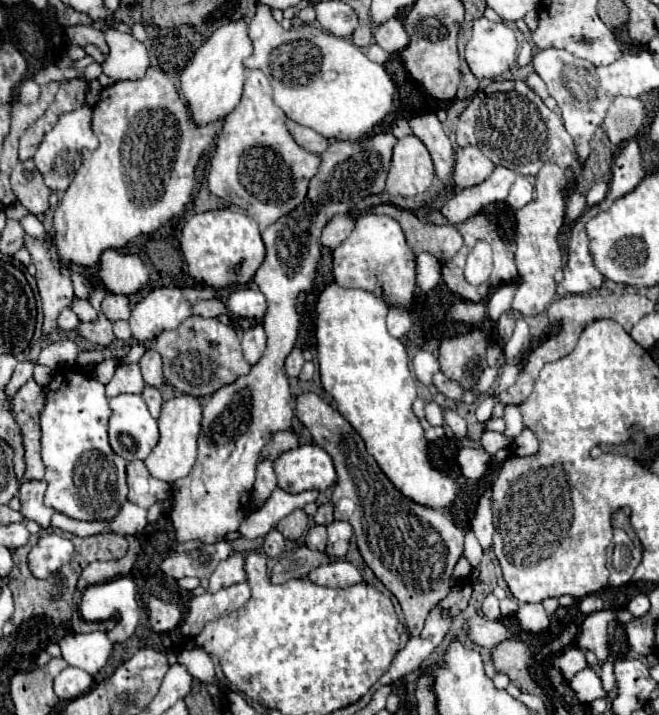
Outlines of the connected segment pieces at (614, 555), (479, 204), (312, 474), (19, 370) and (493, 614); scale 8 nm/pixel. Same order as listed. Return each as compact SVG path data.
M615 529L613 549L607 559L607 567L611 573L609 583L615 587L629 583L633 577L633 571L637 569L639 563L641 563L641 549L637 549L633 545L633 541L629 539L629 535L623 529Z
M495 167L495 171L479 185L467 187L455 193L443 205L441 213L449 219L449 223L463 223L463 219L477 215L485 205L505 201L511 183L515 183L517 173L505 167Z
M301 445L277 455L273 471L279 487L287 493L301 493L307 489L325 491L337 477L331 457L317 445Z
M23 361L23 363L19 363L19 365L15 367L15 371L13 371L11 381L9 381L7 387L5 387L7 401L13 401L15 393L17 393L31 377L33 377L33 361Z
M489 593L489 595L483 599L481 611L483 611L483 615L485 615L487 619L491 619L491 621L499 621L499 619L501 619L501 611L499 611L499 599L497 599L493 593Z

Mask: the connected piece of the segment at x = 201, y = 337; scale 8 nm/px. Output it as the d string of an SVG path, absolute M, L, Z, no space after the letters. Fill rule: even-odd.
M189 317L177 329L163 331L163 335L159 335L153 341L153 347L159 351L163 359L165 381L171 383L181 393L195 397L211 395L219 387L233 383L241 375L247 375L247 371L251 369L251 365L243 357L241 341L233 331L233 327L223 325L217 319ZM201 359L203 359L203 375L201 375Z

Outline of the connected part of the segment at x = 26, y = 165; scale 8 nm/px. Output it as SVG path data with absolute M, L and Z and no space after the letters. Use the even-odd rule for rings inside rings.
M31 159L19 161L11 173L11 187L17 201L33 215L45 213L49 209L49 195L51 189L45 187L41 173L33 165Z

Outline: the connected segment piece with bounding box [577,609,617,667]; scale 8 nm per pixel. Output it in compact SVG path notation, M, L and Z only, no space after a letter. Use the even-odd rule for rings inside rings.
M603 609L587 615L581 623L577 645L593 651L599 659L599 667L603 667L603 661L607 659L607 623L613 619L617 619L617 613L613 609Z

